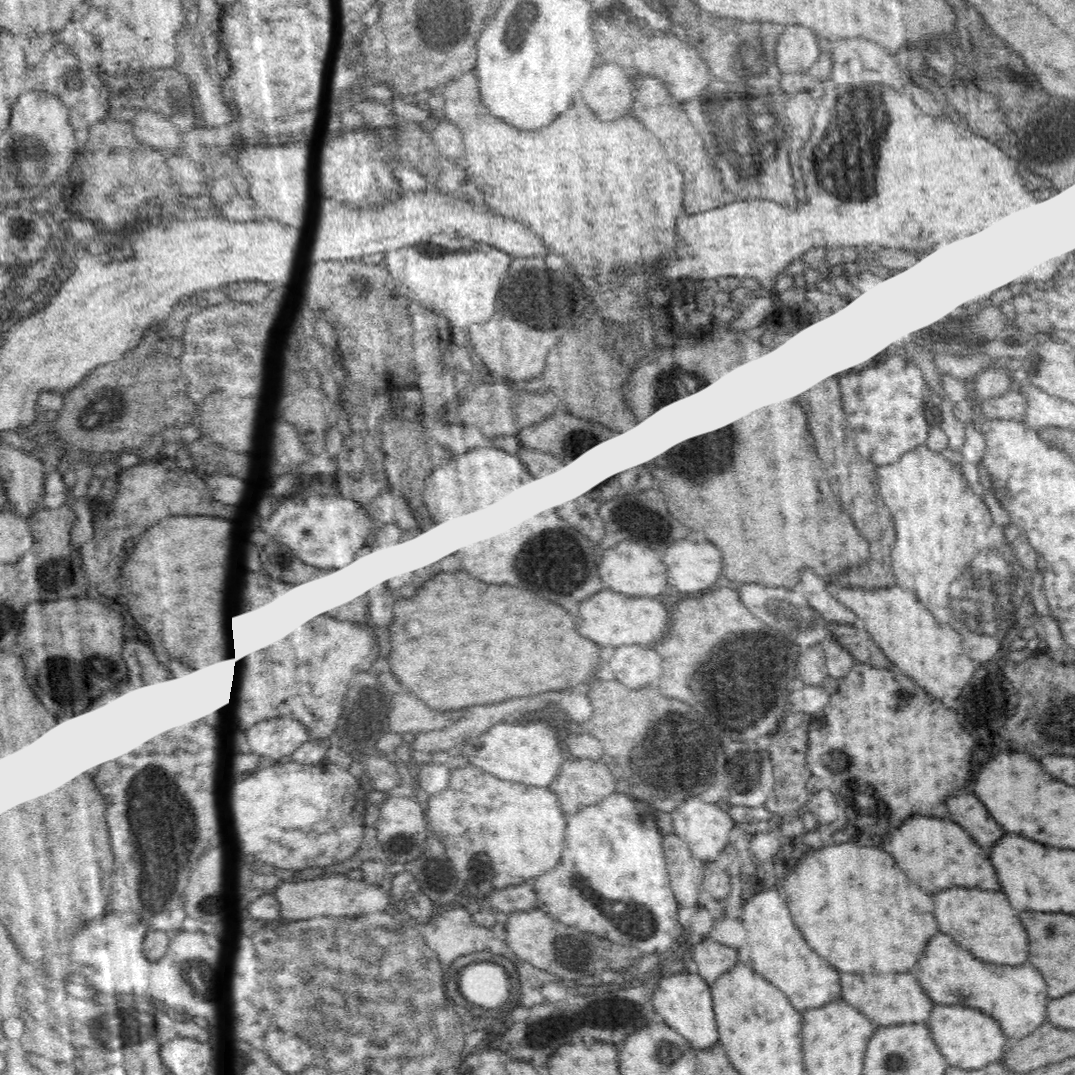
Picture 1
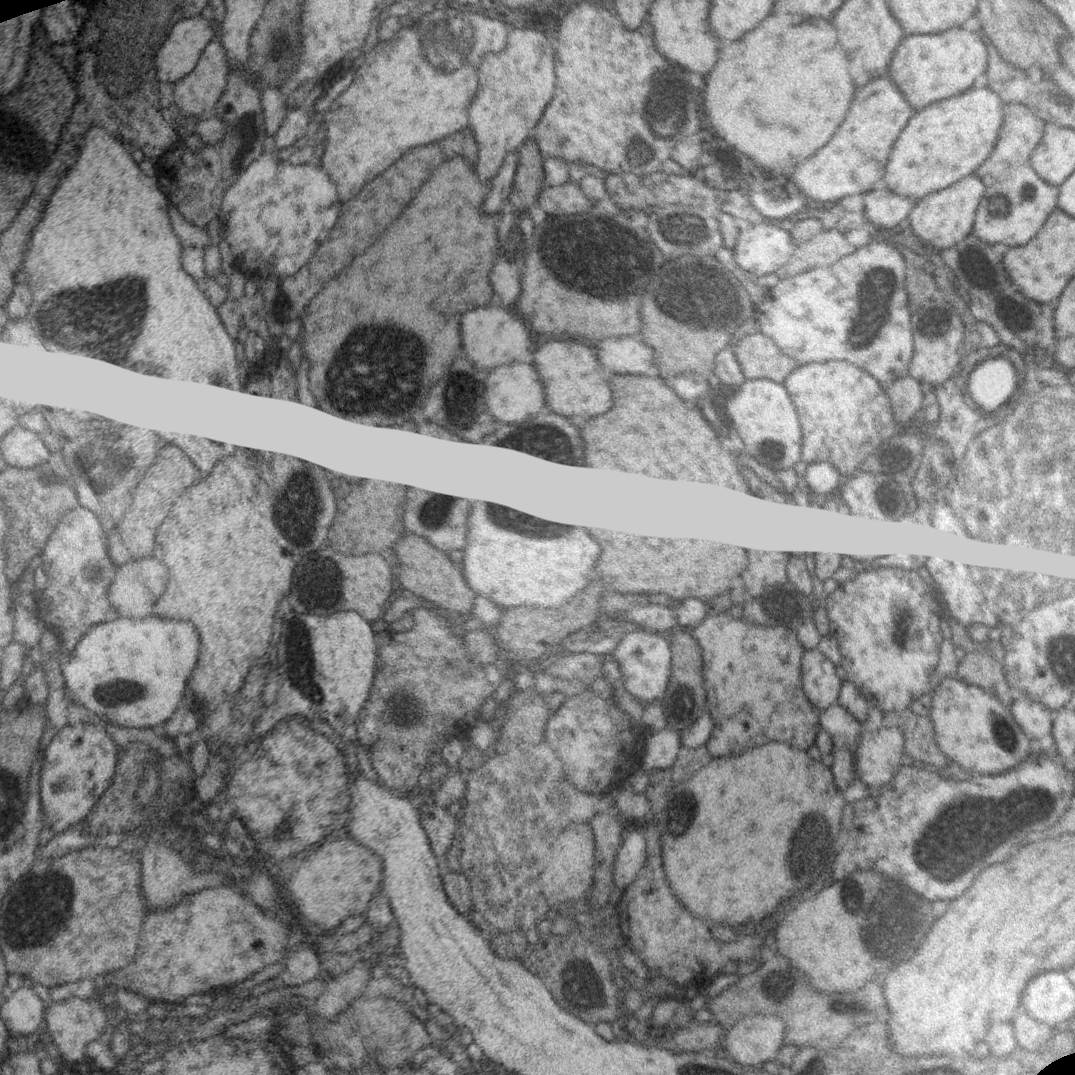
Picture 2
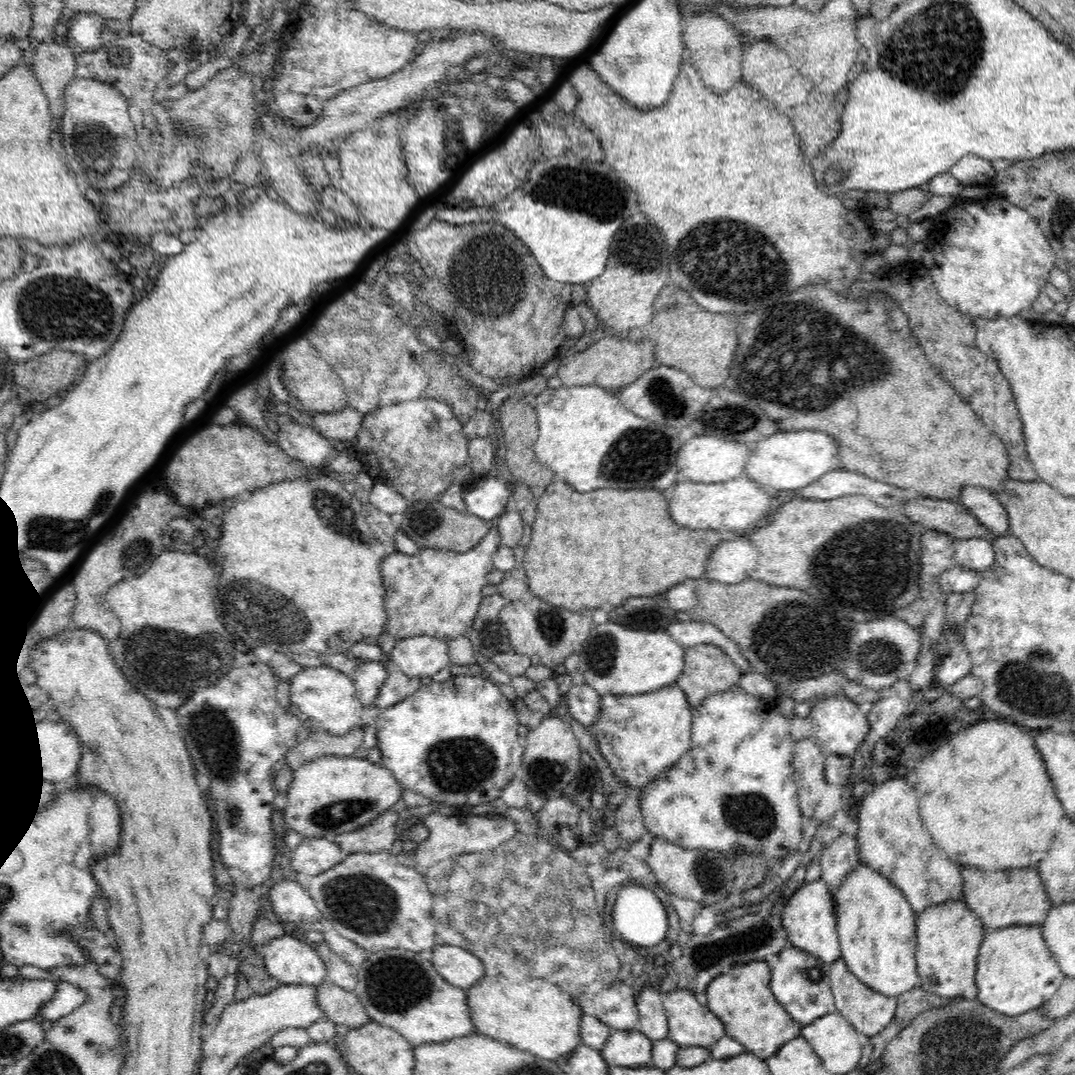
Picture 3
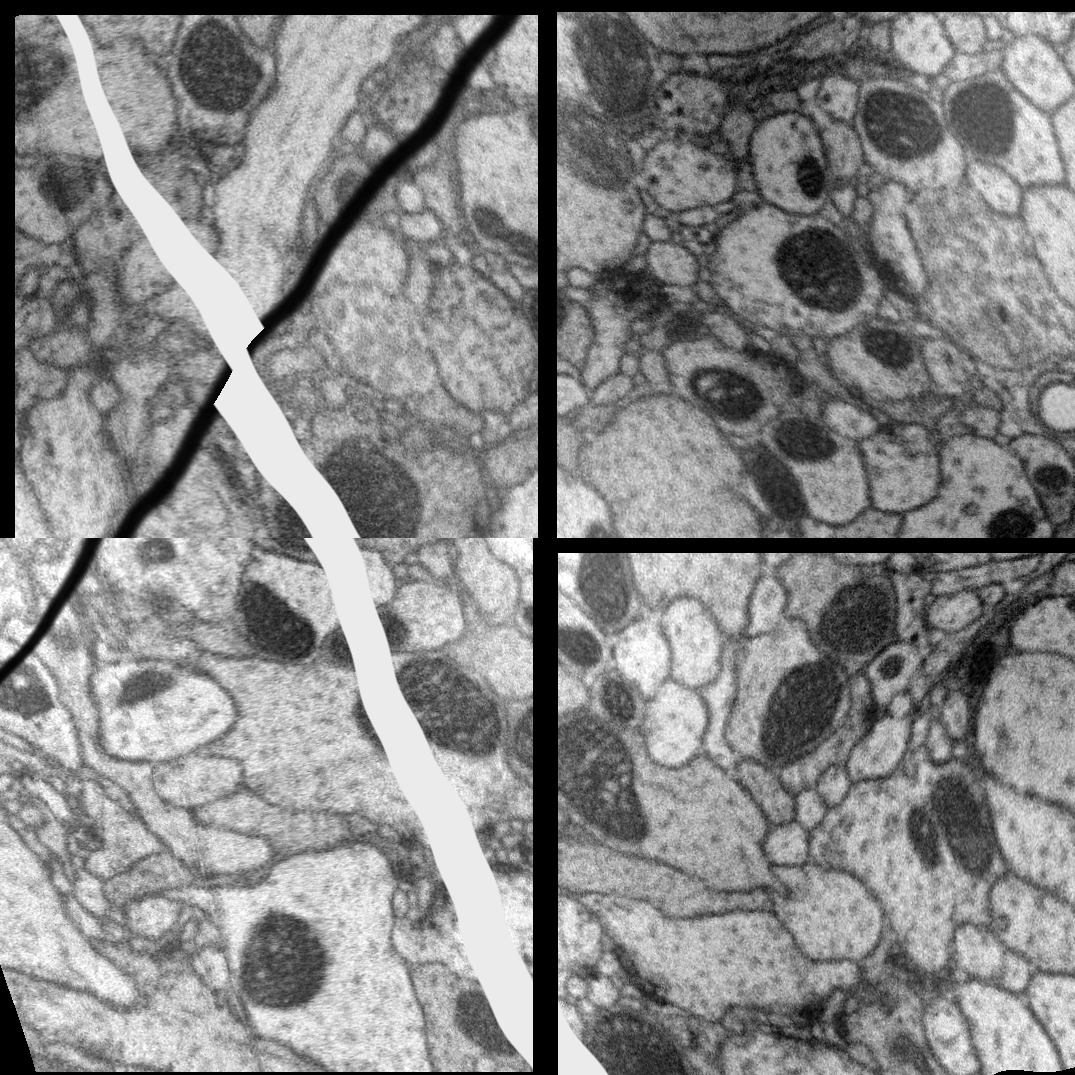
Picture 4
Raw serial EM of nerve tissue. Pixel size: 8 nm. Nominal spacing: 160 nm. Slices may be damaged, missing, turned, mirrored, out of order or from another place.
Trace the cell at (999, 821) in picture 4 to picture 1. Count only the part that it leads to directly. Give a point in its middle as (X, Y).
(981, 921)

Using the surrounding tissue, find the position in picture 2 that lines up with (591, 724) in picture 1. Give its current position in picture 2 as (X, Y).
(706, 371)

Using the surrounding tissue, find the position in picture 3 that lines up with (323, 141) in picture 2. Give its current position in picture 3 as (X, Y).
(1044, 322)

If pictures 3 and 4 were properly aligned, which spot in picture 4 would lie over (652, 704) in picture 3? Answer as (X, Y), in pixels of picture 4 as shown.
(881, 476)

